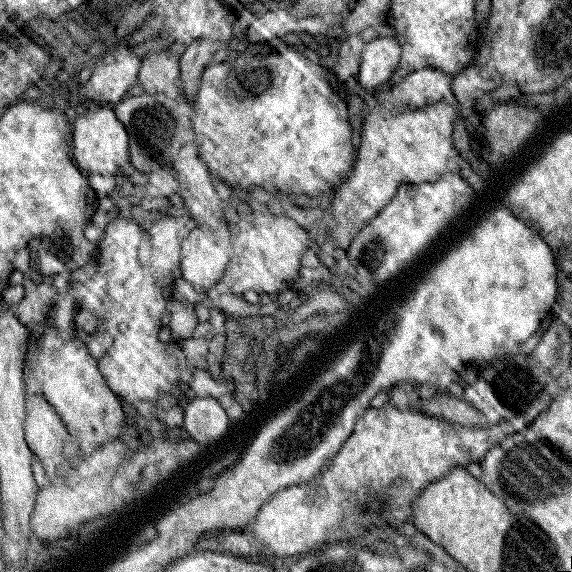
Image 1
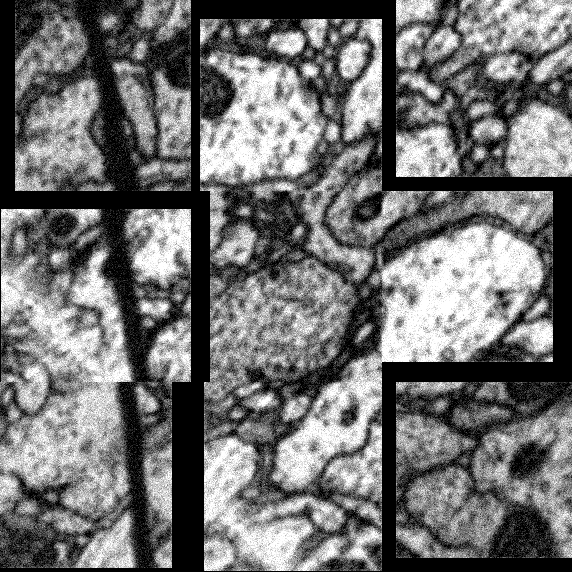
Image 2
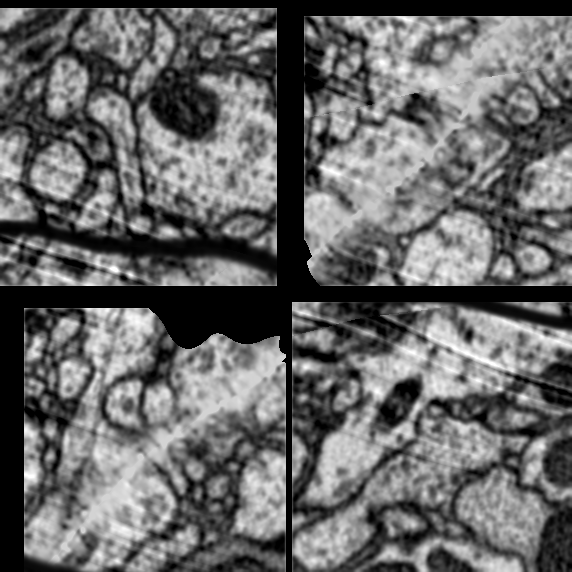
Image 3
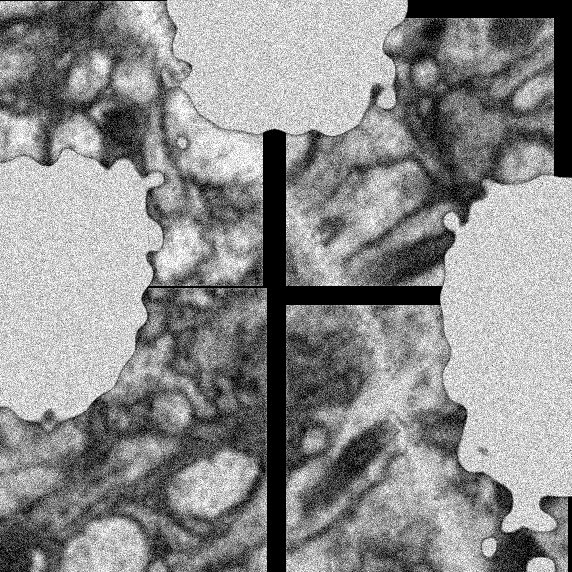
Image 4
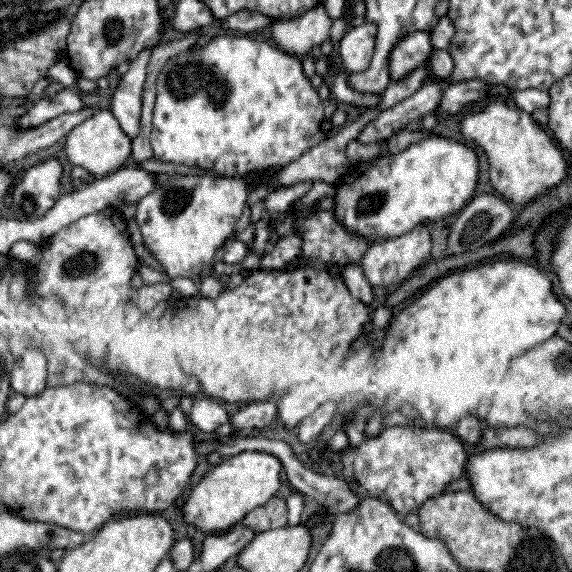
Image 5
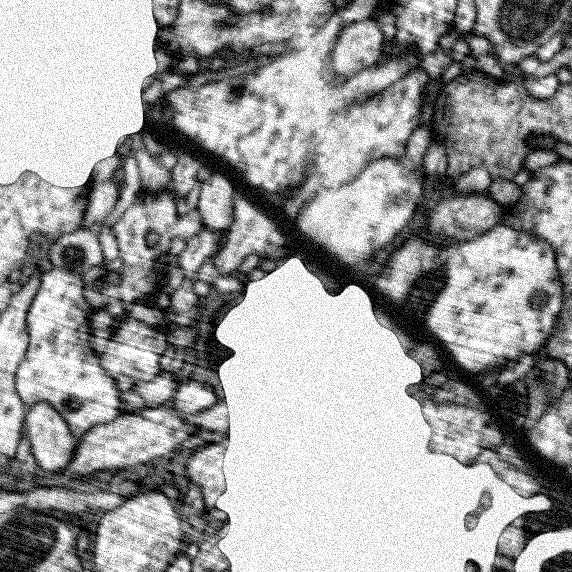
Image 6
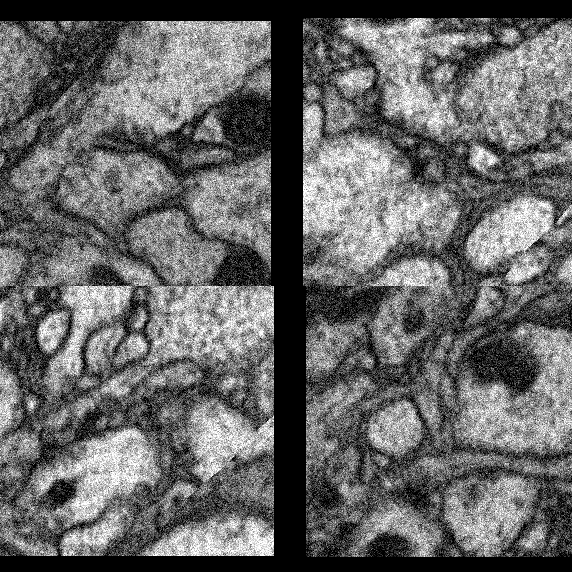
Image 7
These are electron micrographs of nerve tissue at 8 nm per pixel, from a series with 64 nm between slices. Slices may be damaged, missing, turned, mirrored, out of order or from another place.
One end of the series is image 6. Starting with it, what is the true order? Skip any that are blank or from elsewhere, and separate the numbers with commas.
6, 1, 4, 3, 2, 7, 5

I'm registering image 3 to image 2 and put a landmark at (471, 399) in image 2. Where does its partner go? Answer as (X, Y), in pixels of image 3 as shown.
(510, 406)

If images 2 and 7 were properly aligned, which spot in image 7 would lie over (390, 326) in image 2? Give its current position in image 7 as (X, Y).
(142, 72)

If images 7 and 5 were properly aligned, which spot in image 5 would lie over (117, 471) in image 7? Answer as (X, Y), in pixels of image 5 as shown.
(422, 186)

